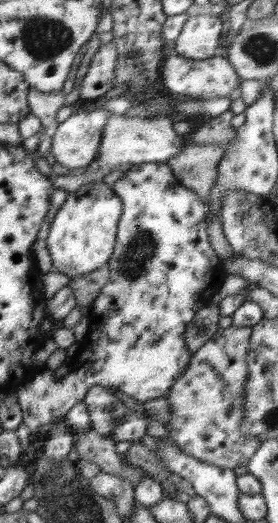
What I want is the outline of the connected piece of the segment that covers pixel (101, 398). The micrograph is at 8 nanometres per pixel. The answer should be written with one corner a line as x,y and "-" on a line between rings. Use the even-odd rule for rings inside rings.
102,386
89,388
83,402
89,410
91,431
95,430
104,436
111,434
129,414
123,399
119,399
115,393

